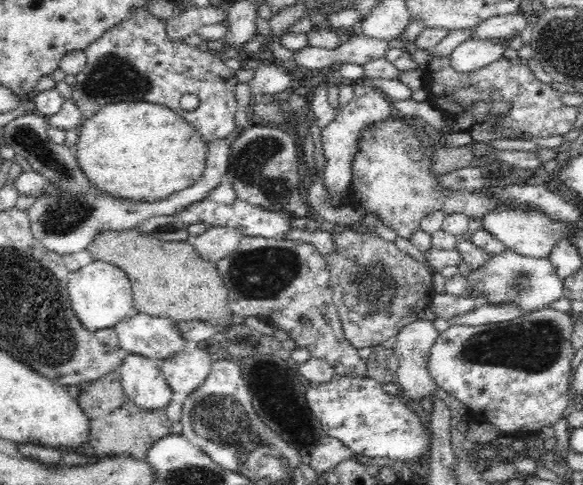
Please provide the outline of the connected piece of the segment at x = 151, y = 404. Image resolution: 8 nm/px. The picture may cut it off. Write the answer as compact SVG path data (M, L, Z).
M127 354L119 367L126 396L144 410L162 409L170 403L173 391L155 359Z

